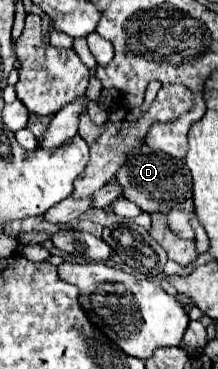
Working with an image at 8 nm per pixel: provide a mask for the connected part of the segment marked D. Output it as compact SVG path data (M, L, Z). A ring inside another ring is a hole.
M141 143L127 153L127 163L123 163L123 167L115 173L115 181L123 187L123 197L127 201L135 203L145 213L165 215L171 231L175 231L175 235L181 235L181 239L195 239L195 231L191 227L191 215L195 213L191 189L193 183L185 161L173 159L163 151L149 149L145 143Z

